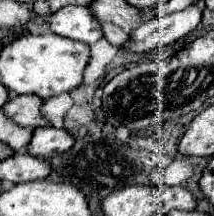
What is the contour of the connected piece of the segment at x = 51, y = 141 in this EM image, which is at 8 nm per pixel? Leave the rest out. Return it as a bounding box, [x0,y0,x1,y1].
[27,126,73,158]

